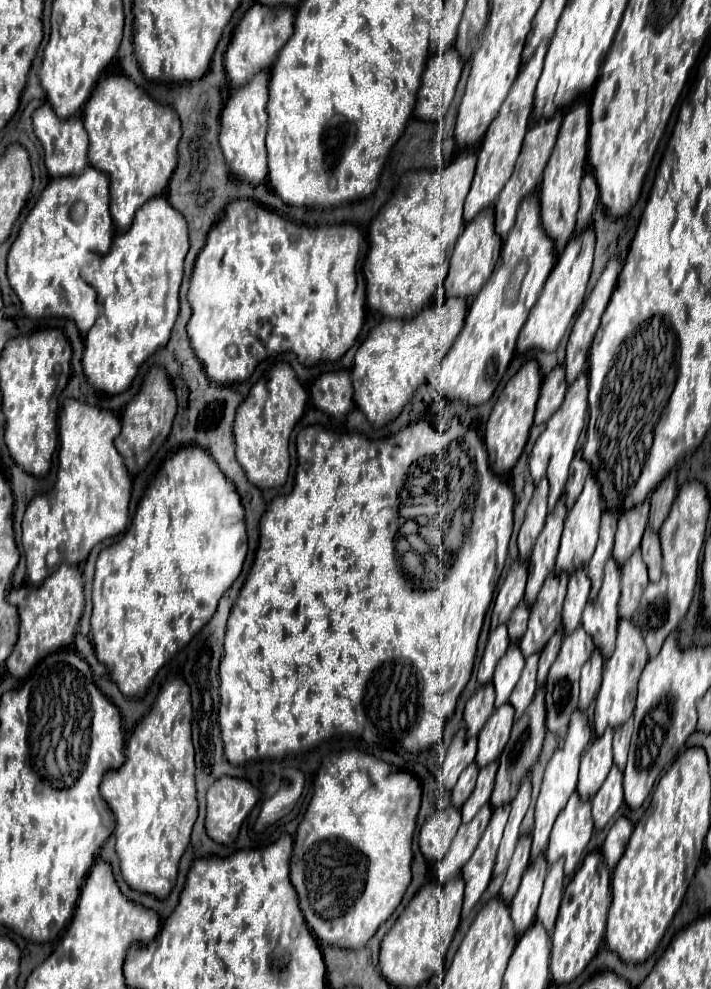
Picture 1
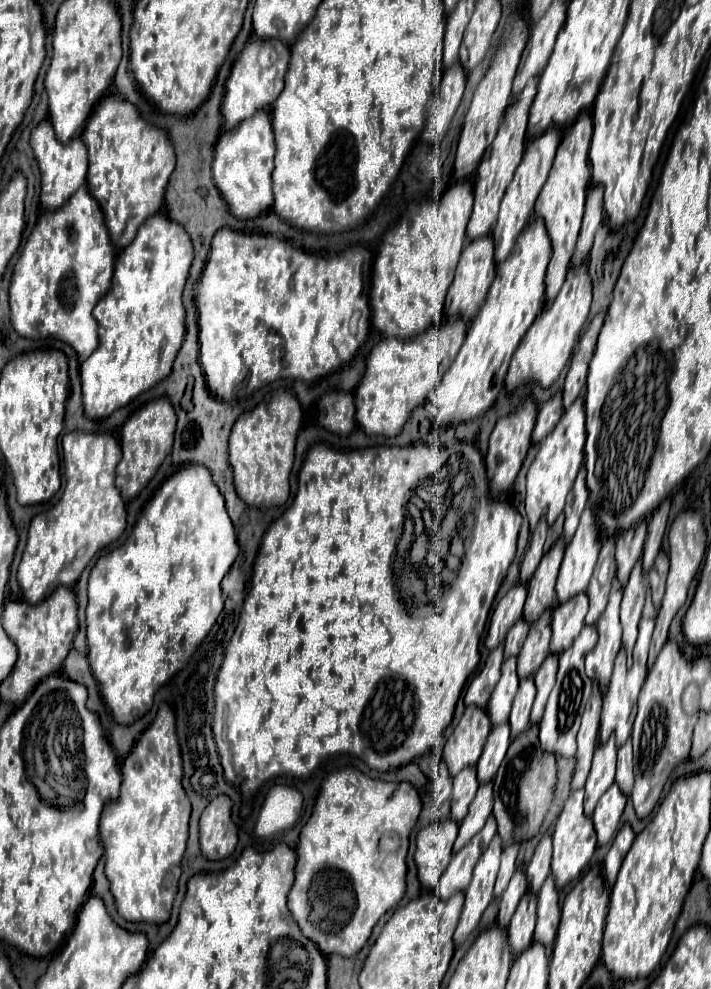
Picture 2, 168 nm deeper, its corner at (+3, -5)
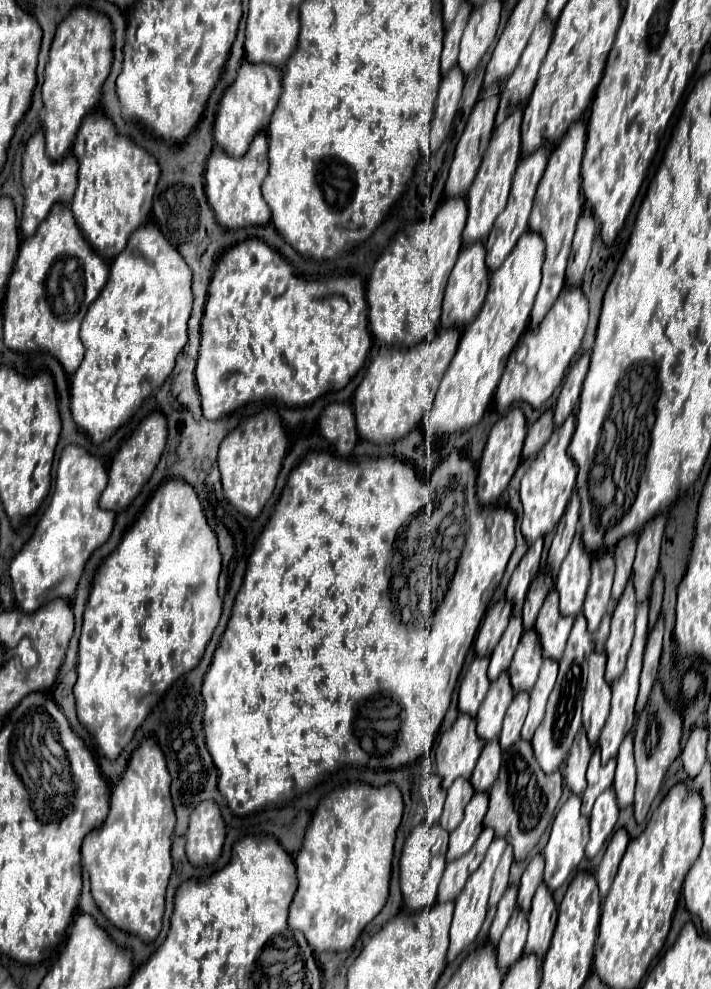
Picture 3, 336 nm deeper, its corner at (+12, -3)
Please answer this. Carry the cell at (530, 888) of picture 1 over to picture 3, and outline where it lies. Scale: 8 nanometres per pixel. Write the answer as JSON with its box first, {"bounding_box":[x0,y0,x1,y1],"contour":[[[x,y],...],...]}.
{"bounding_box":[497,908,527,972],"contour":[[[515,908],[499,944],[497,944],[497,960],[501,966],[501,972],[507,972],[507,968],[521,958],[527,938],[527,914],[521,908]]]}

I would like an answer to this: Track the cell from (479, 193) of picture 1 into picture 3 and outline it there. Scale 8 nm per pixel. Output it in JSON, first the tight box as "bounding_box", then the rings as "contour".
{"bounding_box":[463,104,523,246],"contour":[[[519,104],[503,124],[499,124],[493,130],[491,142],[485,150],[483,162],[479,166],[479,172],[467,192],[467,210],[469,210],[469,218],[467,218],[467,226],[463,230],[463,244],[469,246],[477,240],[485,240],[489,236],[489,230],[495,222],[495,218],[503,212],[505,204],[507,204],[507,196],[511,190],[511,178],[513,172],[517,168],[519,162],[519,128],[521,128],[521,118],[523,118],[523,104]]]}

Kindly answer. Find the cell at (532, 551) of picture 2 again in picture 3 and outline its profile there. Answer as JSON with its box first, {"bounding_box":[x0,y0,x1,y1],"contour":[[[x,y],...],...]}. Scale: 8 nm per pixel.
{"bounding_box":[507,540,541,614],"contour":[[[541,540],[529,546],[527,554],[521,558],[519,566],[515,568],[509,586],[507,586],[507,600],[513,602],[513,614],[521,612],[521,602],[525,600],[527,588],[535,574],[539,572],[539,560],[541,560]]]}

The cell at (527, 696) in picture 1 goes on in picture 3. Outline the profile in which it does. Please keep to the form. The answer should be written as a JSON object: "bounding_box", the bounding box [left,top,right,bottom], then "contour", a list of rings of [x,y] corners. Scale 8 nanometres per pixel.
{"bounding_box":[499,692,529,750],"contour":[[[527,692],[515,694],[515,698],[513,698],[509,710],[507,710],[501,736],[499,736],[503,750],[509,748],[513,742],[519,740],[519,732],[521,732],[521,726],[523,726],[525,714],[527,714],[527,708],[529,708],[529,694]]]}

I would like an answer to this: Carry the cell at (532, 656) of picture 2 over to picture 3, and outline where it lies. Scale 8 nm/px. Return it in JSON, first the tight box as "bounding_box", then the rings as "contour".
{"bounding_box":[509,630,543,692],"contour":[[[535,630],[525,632],[515,650],[513,662],[509,666],[509,678],[511,678],[515,692],[517,690],[529,692],[533,688],[533,682],[537,680],[541,662],[543,662],[543,652],[541,652],[537,632]]]}

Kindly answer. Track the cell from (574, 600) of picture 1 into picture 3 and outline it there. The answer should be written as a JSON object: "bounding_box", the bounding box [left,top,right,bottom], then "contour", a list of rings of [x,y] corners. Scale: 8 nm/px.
{"bounding_box":[535,590,573,660],"contour":[[[551,590],[549,596],[545,598],[545,604],[535,622],[535,630],[539,634],[543,656],[551,658],[551,660],[561,658],[561,654],[565,650],[565,642],[567,642],[571,626],[573,626],[573,616],[563,616],[559,612],[557,602],[559,602],[557,592]]]}

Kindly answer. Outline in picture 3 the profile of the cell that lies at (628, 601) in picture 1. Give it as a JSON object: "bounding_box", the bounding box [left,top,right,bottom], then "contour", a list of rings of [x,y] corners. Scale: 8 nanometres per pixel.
{"bounding_box":[605,580,637,682],"contour":[[[629,580],[623,596],[619,598],[619,602],[615,606],[615,612],[611,618],[611,634],[605,644],[605,652],[607,652],[605,678],[609,682],[613,682],[613,678],[617,678],[617,674],[621,674],[621,666],[625,666],[625,658],[627,658],[627,652],[629,652],[631,640],[633,640],[635,612],[637,612],[637,600],[635,600],[633,582]]]}

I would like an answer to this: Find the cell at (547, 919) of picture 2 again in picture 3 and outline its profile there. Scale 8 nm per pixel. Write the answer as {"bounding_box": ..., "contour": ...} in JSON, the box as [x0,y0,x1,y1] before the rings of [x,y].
{"bounding_box":[525,884,557,960],"contour":[[[541,884],[533,896],[533,904],[529,910],[529,934],[525,944],[525,952],[535,954],[539,960],[543,960],[547,954],[555,930],[555,914],[557,914],[555,900],[547,886]]]}

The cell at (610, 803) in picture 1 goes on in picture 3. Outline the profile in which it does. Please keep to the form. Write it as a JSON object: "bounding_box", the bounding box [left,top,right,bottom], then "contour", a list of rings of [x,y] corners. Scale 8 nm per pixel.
{"bounding_box":[587,788,619,858],"contour":[[[613,788],[605,790],[597,800],[591,810],[591,840],[587,844],[587,858],[593,858],[605,844],[605,840],[611,836],[613,826],[617,822],[619,806]]]}

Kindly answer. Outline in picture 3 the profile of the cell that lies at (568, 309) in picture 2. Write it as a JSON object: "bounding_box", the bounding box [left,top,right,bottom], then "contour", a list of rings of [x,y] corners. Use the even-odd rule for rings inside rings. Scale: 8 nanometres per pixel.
{"bounding_box":[495,286,589,412],"contour":[[[569,286],[563,288],[543,322],[535,330],[527,330],[517,348],[511,352],[505,372],[499,380],[497,394],[495,394],[495,404],[499,412],[505,412],[513,402],[527,402],[533,408],[539,408],[561,384],[573,356],[577,354],[581,346],[581,338],[585,334],[589,310],[587,310],[587,298],[581,292],[579,286]],[[523,350],[523,358],[517,360],[517,352]]]}

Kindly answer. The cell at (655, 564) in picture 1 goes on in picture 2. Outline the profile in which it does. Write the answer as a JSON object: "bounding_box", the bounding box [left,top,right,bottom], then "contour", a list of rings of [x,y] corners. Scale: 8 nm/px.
{"bounding_box":[650,550,670,610],"contour":[[[660,550],[658,558],[656,558],[656,562],[654,562],[654,568],[650,570],[650,588],[652,588],[652,600],[654,600],[656,610],[660,608],[660,604],[662,604],[662,596],[664,596],[664,590],[666,590],[668,568],[670,568],[668,554],[666,554],[664,550]]]}

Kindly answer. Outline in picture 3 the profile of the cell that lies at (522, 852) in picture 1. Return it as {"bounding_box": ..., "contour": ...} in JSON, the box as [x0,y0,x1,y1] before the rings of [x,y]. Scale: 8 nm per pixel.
{"bounding_box":[489,886,517,944],"contour":[[[509,886],[505,890],[505,894],[501,896],[499,904],[497,904],[497,914],[493,918],[493,924],[491,924],[491,930],[489,930],[489,938],[493,944],[499,942],[509,918],[511,918],[511,912],[515,910],[517,906],[517,886]]]}

